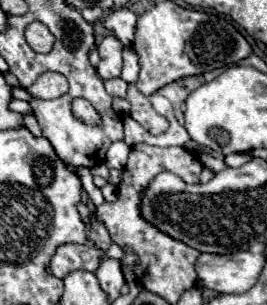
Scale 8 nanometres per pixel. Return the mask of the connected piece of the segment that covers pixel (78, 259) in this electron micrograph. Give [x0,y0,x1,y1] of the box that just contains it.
[52,245,104,277]

